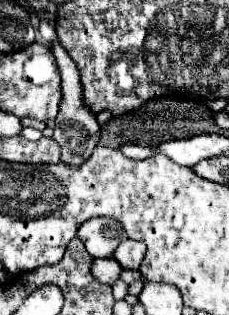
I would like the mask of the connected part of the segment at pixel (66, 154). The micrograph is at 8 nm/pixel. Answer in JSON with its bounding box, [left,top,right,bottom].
[49,40,99,166]

